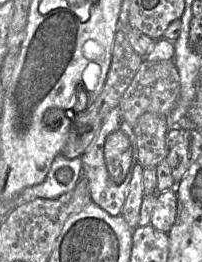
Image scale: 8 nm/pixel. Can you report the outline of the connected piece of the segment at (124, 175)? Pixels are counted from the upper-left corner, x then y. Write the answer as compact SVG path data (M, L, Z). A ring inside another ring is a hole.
M119 106L103 119L97 136L81 156L81 161L81 175L88 180L91 201L111 216L121 215L133 170L138 163L138 148L134 130L125 121Z

